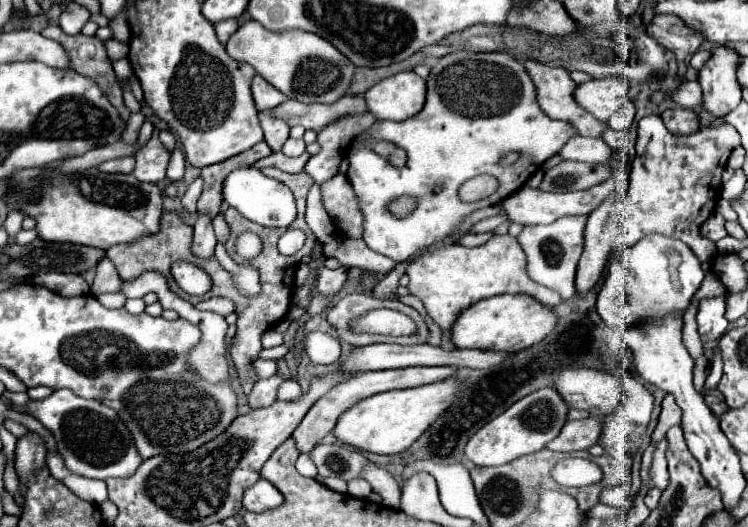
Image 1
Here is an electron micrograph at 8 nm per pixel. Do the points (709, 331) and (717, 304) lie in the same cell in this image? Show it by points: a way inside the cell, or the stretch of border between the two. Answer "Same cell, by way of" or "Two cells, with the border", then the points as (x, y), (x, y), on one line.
Same cell, by way of (708, 322)

